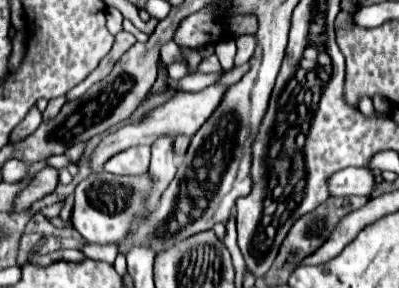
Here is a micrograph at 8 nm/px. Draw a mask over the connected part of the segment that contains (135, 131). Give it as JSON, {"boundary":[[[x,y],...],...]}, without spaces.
{"boundary":[[[216,84],[200,90],[200,92],[180,92],[180,94],[174,94],[166,104],[158,106],[154,112],[150,112],[142,122],[138,124],[128,124],[128,126],[122,126],[118,128],[116,132],[108,134],[100,146],[96,148],[96,152],[92,154],[92,168],[98,172],[104,162],[108,158],[112,158],[114,154],[122,152],[122,150],[128,150],[132,146],[152,146],[154,140],[162,138],[162,136],[170,136],[170,138],[176,138],[176,136],[194,136],[200,126],[210,118],[210,112],[214,112],[214,108],[218,108],[218,100],[222,98],[222,92],[226,92],[226,88],[218,88]]]}

